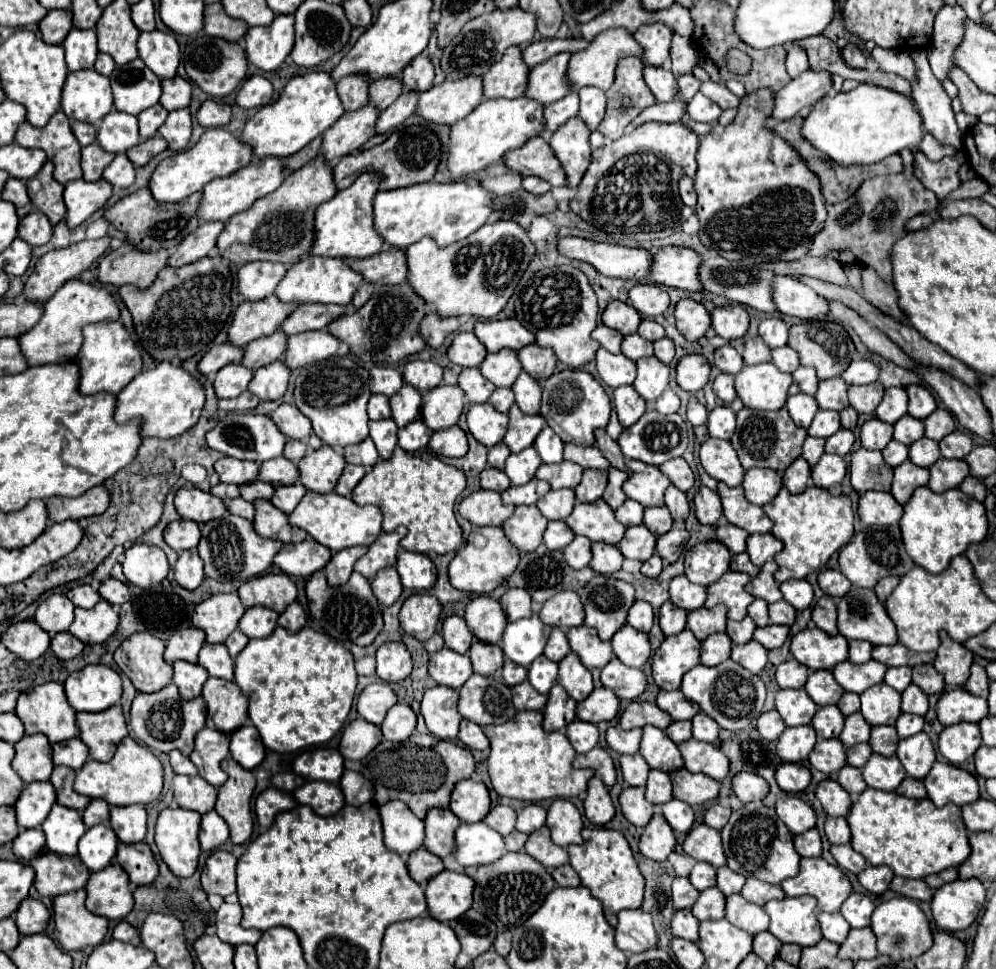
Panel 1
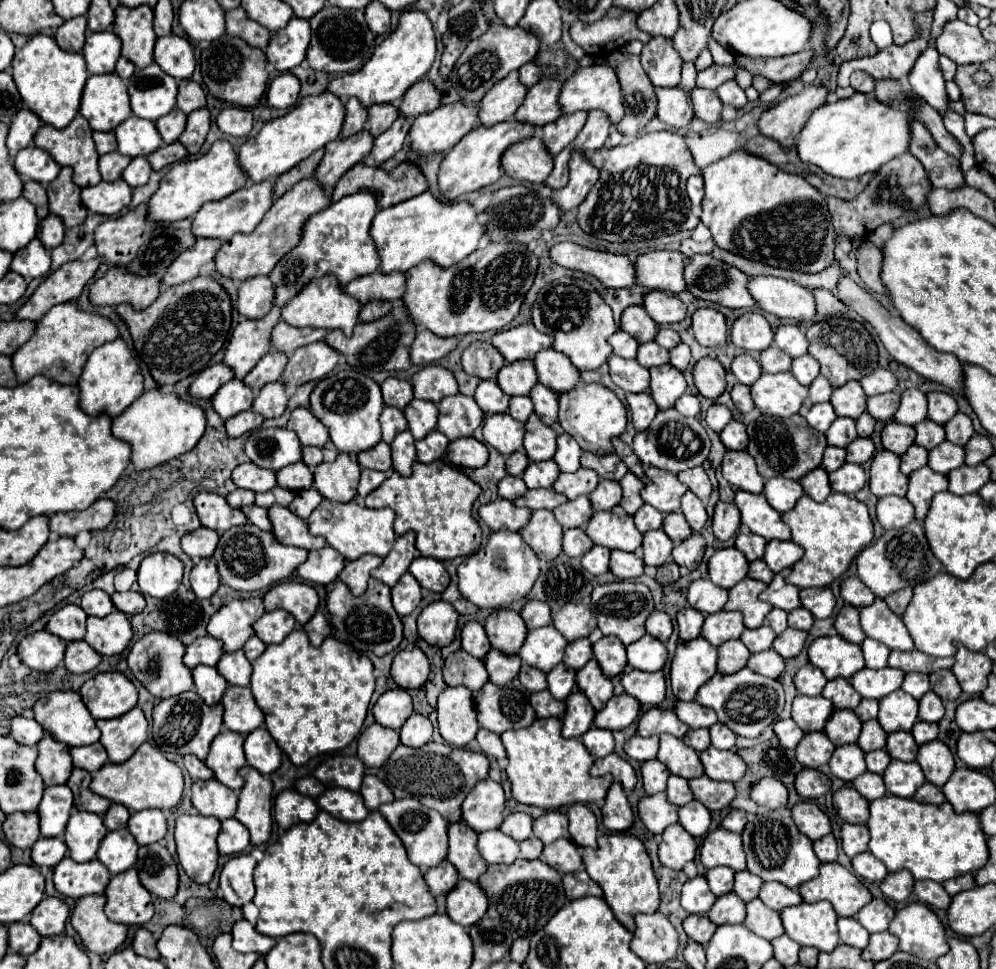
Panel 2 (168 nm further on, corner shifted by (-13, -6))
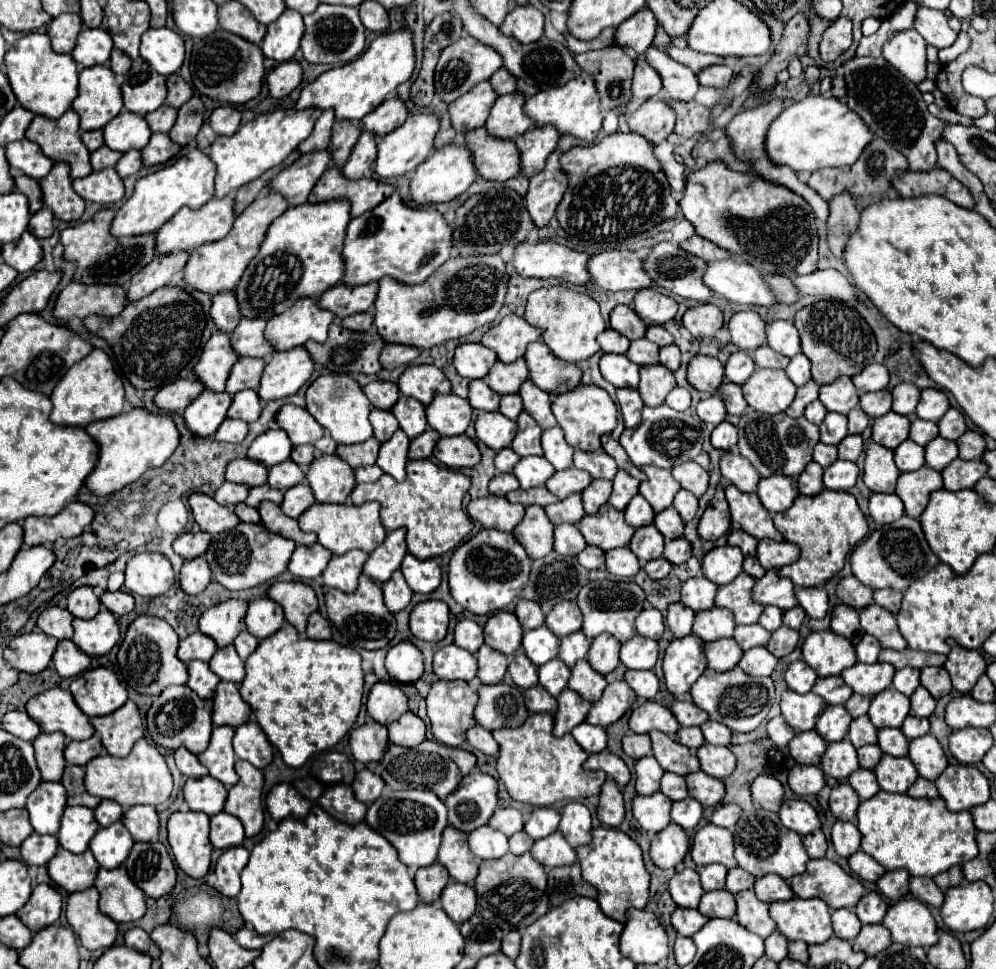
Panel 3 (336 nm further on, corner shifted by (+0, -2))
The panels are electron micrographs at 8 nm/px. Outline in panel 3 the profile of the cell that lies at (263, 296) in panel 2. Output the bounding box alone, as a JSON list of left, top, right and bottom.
[211,290,241,332]

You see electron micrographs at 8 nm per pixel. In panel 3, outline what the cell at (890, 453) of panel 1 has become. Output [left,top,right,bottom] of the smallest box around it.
[893,440,925,472]

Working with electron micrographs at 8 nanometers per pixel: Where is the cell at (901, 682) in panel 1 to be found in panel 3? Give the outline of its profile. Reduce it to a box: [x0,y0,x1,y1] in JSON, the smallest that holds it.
[893,668,919,696]

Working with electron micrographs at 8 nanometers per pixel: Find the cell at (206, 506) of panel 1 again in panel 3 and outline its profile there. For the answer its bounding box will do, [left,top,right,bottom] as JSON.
[189,492,239,534]

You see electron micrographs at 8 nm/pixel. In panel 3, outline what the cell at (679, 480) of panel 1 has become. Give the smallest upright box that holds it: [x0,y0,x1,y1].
[671,462,709,496]

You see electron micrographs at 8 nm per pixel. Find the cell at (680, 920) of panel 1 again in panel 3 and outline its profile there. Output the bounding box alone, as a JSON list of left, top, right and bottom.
[671,908,707,938]

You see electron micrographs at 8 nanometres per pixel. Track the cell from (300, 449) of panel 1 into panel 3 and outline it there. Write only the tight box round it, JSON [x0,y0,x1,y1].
[291,444,313,468]

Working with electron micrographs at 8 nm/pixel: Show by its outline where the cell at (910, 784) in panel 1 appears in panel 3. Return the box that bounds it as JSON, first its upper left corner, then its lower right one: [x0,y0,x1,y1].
[907,778,939,798]

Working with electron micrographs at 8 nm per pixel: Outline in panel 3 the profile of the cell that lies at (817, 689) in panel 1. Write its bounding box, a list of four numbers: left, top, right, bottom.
[813,676,853,704]

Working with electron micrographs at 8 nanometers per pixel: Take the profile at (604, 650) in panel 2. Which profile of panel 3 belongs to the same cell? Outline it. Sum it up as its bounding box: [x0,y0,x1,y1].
[587,634,621,674]

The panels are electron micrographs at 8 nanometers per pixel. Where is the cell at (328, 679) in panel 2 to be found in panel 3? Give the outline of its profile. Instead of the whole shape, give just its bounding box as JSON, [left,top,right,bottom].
[239,622,363,768]

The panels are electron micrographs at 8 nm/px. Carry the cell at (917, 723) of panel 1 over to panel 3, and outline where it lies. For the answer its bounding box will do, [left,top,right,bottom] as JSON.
[901,716,929,740]

